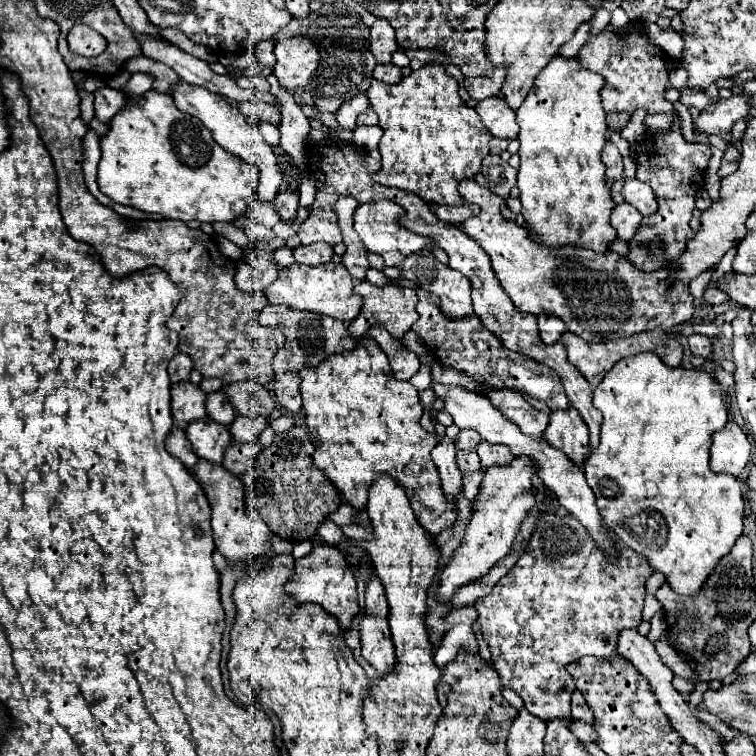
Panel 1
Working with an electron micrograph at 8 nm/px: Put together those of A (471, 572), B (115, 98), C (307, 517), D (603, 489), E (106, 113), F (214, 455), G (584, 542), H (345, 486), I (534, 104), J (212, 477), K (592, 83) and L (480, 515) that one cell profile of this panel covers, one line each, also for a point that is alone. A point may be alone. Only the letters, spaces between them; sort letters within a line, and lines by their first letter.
A L
B E
C
D
F
G
H
I K
J

